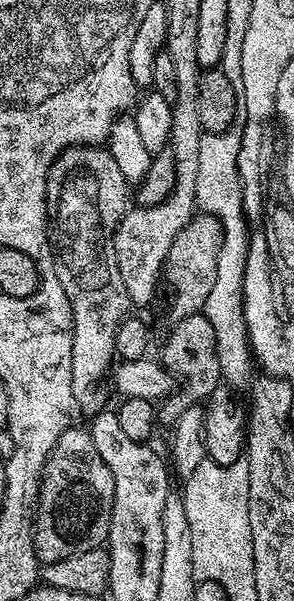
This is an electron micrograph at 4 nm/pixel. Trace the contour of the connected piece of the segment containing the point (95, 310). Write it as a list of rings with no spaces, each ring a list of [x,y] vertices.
[[[75,144],[72,148],[64,149],[54,159],[54,165],[46,176],[46,219],[50,253],[54,256],[56,278],[60,278],[60,286],[64,286],[64,294],[68,294],[68,302],[71,304],[72,394],[75,405],[79,409],[83,408],[87,414],[103,411],[102,392],[97,384],[105,376],[107,379],[115,363],[117,330],[132,308],[128,290],[124,290],[124,282],[120,279],[120,266],[116,266],[114,249],[114,232],[128,211],[126,189],[128,183],[116,166],[115,158],[112,158],[106,146],[97,144]]]

